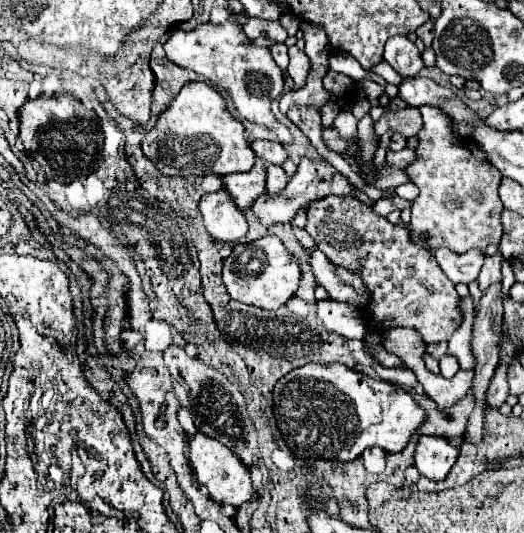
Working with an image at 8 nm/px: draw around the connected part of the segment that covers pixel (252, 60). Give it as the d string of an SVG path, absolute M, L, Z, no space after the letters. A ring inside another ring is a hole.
M229 16L223 24L201 24L193 32L175 30L165 42L165 52L173 64L193 70L209 78L213 84L227 88L241 118L267 126L279 136L279 142L291 140L289 130L271 114L271 100L283 92L283 72L275 64L267 46L259 48L245 36L235 16Z

